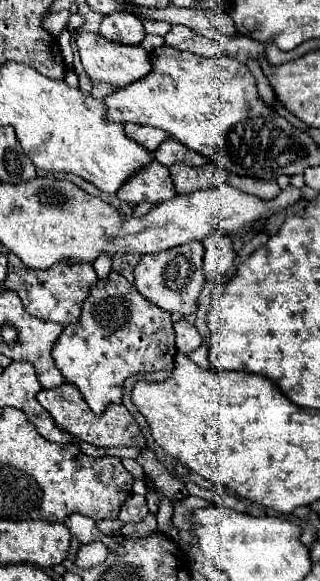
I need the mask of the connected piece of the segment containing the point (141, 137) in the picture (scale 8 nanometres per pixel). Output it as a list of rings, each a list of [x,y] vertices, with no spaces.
[[[127,123],[125,133],[129,139],[137,141],[139,145],[147,147],[149,151],[155,151],[167,139],[165,131],[155,129],[155,127],[147,127],[147,125],[135,125],[135,123]]]

